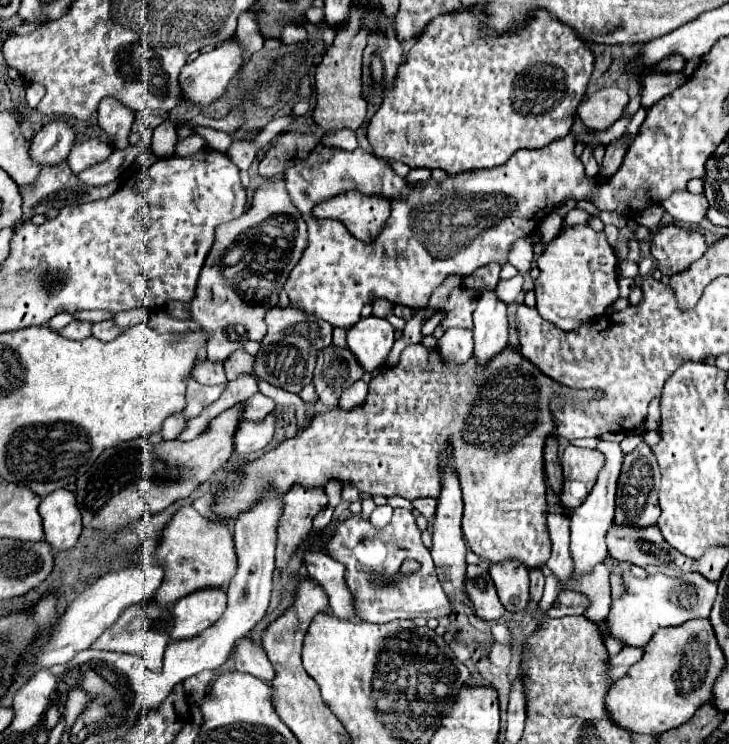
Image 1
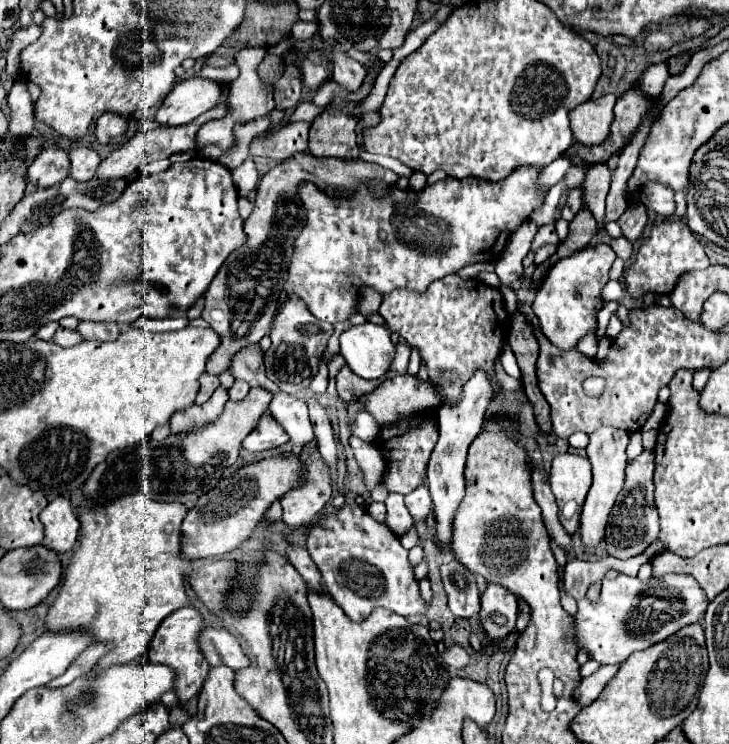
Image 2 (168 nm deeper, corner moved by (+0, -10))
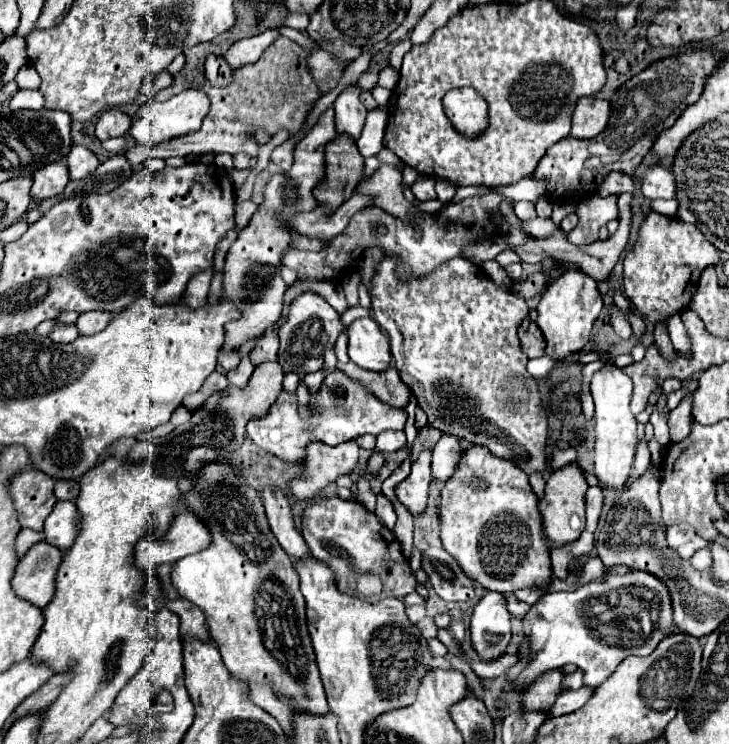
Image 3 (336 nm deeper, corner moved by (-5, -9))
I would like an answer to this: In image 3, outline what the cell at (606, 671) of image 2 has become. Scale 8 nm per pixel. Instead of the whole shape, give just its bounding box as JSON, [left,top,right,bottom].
[552,687,594,717]

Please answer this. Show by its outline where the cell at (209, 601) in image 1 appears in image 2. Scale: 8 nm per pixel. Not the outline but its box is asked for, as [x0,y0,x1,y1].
[147,606,209,704]

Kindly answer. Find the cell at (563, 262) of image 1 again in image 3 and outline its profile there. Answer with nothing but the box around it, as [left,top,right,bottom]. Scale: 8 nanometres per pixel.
[538,269,602,357]

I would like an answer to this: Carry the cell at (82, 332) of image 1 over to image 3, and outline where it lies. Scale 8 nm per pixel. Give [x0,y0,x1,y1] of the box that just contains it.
[50,323,78,343]

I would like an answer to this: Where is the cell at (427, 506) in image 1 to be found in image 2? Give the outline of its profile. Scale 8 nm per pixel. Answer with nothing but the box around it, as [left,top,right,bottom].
[405,484,431,522]

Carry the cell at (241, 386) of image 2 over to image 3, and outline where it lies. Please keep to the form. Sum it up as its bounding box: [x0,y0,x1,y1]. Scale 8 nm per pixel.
[226,357,254,387]

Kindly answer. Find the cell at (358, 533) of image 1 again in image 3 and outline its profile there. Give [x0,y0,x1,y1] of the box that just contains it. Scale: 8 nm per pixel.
[302,497,416,601]

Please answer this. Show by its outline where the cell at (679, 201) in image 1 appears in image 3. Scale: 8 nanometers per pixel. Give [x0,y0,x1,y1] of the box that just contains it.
[642,165,676,201]

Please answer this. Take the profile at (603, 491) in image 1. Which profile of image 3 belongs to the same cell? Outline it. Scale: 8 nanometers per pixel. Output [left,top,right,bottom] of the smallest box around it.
[592,369,636,491]

